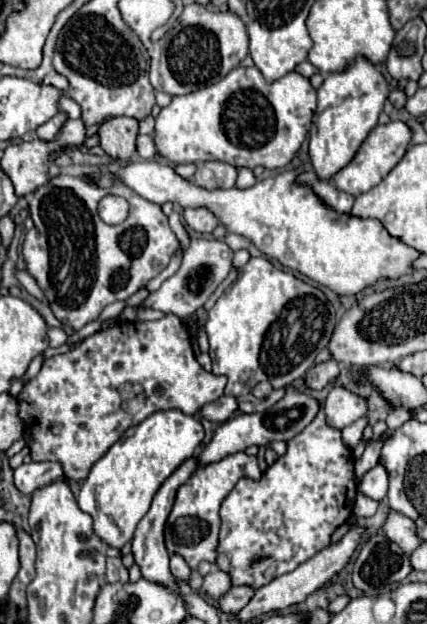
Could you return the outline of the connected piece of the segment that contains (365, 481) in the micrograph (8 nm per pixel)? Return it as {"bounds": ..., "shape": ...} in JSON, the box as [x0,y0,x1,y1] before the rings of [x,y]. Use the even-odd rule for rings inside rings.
{"bounds":[359,464,389,502],"shape":[[[383,464],[373,466],[369,472],[365,472],[365,476],[359,482],[359,492],[377,502],[387,496],[387,490],[389,490],[389,482],[387,482],[387,470],[383,468]]]}

